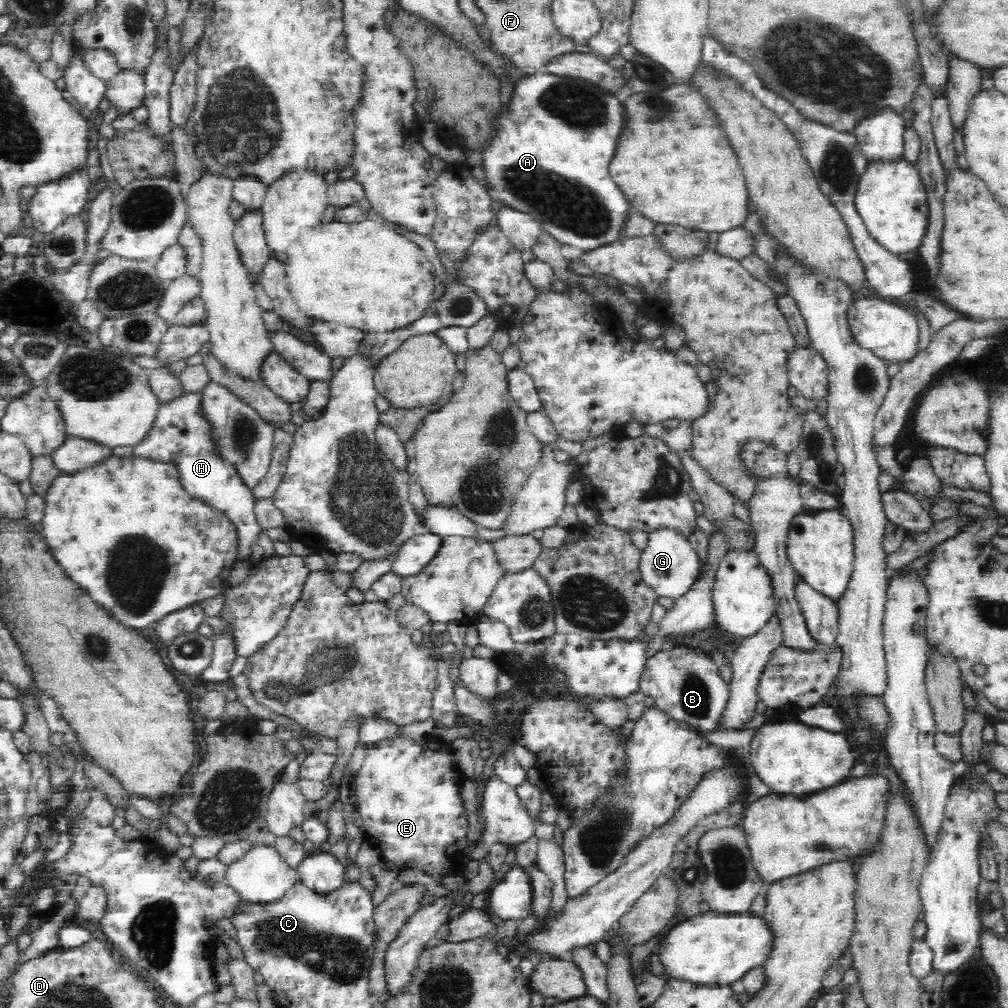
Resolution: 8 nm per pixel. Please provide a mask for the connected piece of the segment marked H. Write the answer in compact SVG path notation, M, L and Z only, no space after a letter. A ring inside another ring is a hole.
M203 390L184 391L178 398L161 403L158 407L156 420L146 438L133 447L133 457L140 457L149 459L155 462L172 463L178 470L179 482L184 488L184 491L193 498L202 500L206 505L213 506L230 516L230 521L236 525L238 529L239 539L239 560L253 561L251 557L252 546L258 542L261 534L265 534L264 529L260 527L258 519L256 519L255 505L256 497L254 497L254 490L250 489L238 469L234 465L230 465L228 460L224 459L217 450L217 438L214 436L213 422L205 415L203 409L204 402Z

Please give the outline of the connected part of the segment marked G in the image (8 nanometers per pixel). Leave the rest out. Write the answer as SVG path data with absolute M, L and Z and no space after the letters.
M658 530L650 534L650 544L641 551L639 570L643 581L655 590L658 597L667 597L672 600L682 598L688 594L693 584L699 581L701 575L700 558L692 549L688 540L675 534L672 530Z

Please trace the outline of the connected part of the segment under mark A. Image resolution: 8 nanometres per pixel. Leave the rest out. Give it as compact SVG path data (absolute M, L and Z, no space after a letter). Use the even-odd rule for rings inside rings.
M530 71L530 76L514 88L509 113L498 122L497 139L482 152L486 176L492 188L487 190L489 195L503 200L506 207L532 215L544 231L573 250L589 251L616 242L626 234L625 226L632 206L613 181L609 164L628 120L625 104L617 95L592 81Z

